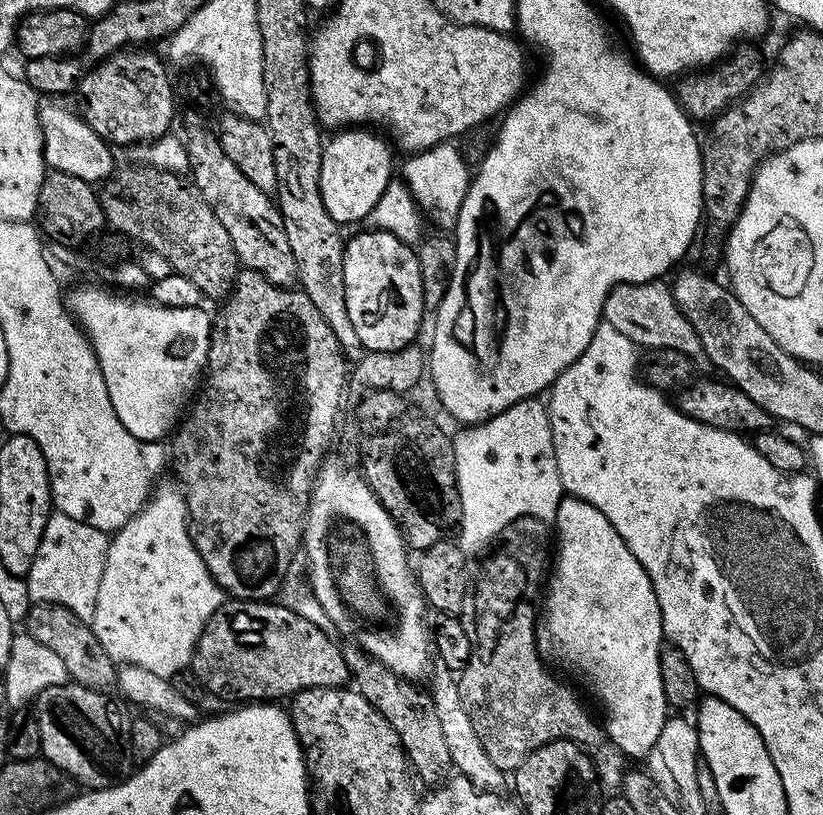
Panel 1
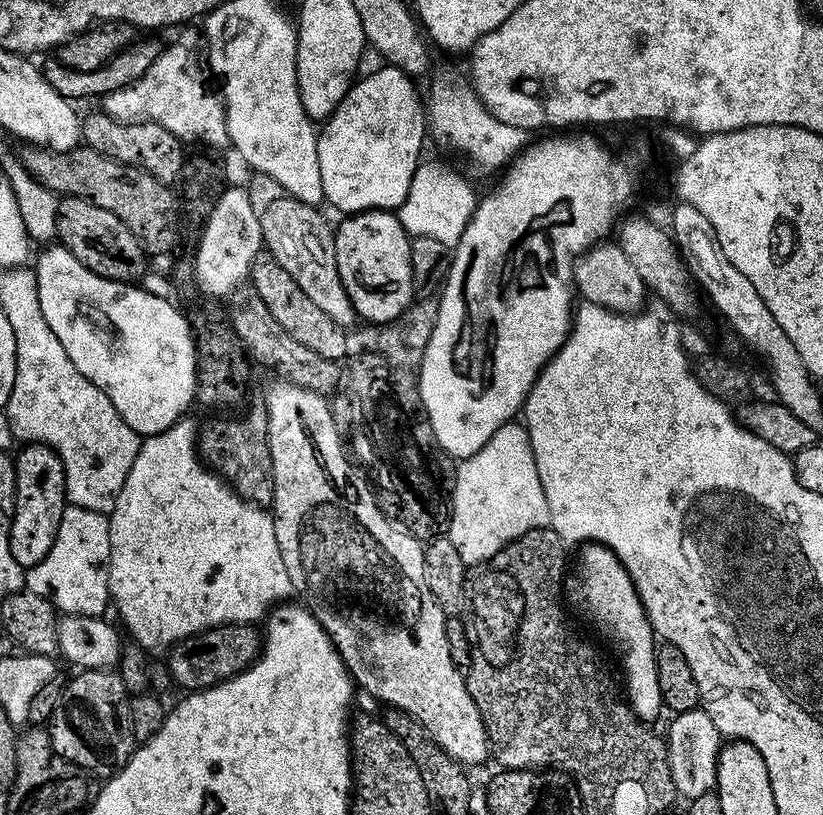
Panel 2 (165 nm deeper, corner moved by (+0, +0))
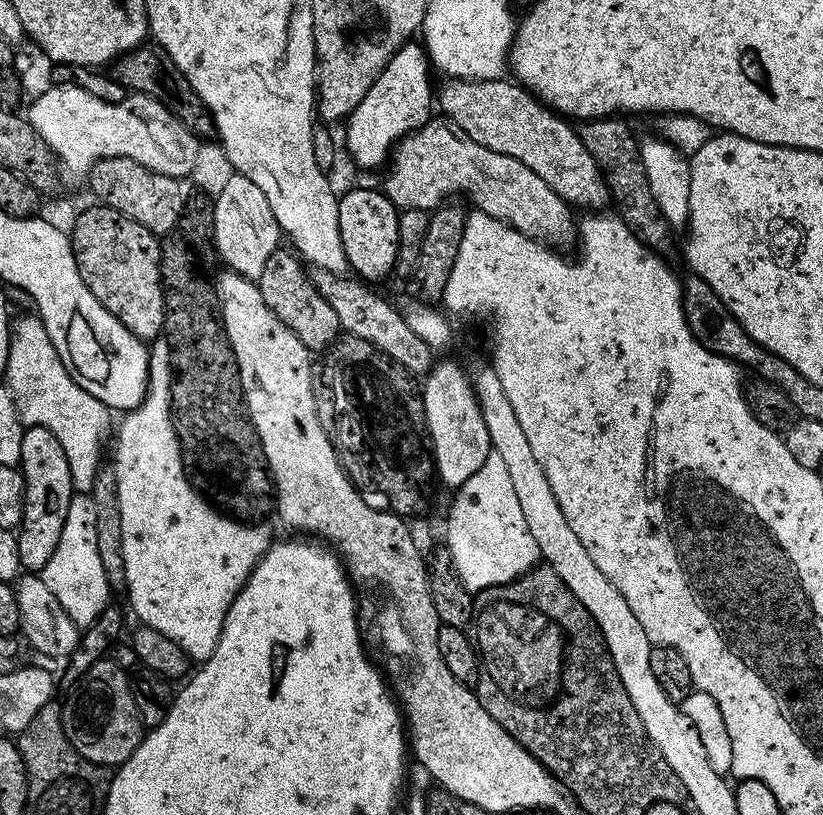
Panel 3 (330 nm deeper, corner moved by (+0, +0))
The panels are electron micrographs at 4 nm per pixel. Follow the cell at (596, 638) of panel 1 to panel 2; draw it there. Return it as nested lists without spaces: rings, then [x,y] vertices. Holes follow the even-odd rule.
[[[585,543],[579,549],[580,561],[576,573],[569,575],[566,588],[572,591],[572,600],[580,608],[588,611],[592,624],[608,640],[616,643],[620,660],[624,663],[624,684],[628,687],[626,699],[638,719],[652,722],[662,712],[660,691],[658,690],[658,670],[654,666],[654,654],[658,643],[642,602],[636,593],[634,582],[622,562],[608,551],[607,544]]]

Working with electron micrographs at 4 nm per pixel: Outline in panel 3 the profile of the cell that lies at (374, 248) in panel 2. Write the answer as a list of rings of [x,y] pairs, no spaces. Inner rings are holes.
[[[352,188],[345,196],[337,199],[338,230],[342,234],[342,250],[348,259],[348,267],[361,281],[384,280],[393,275],[396,266],[396,247],[398,246],[398,218],[400,212],[389,196],[372,188]]]

